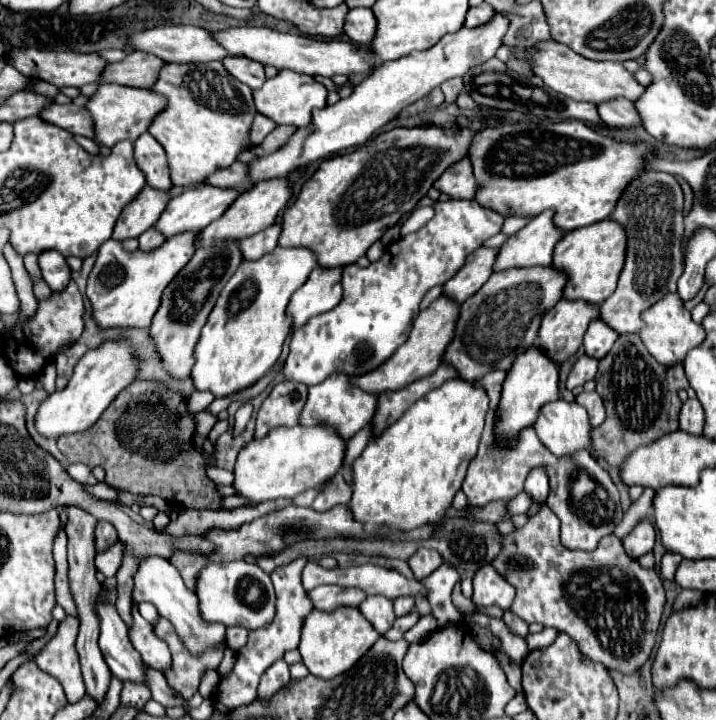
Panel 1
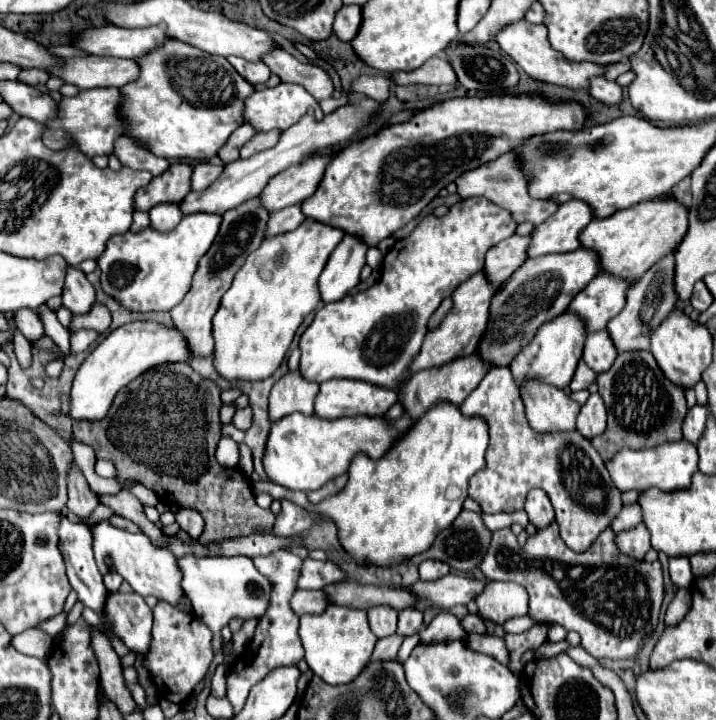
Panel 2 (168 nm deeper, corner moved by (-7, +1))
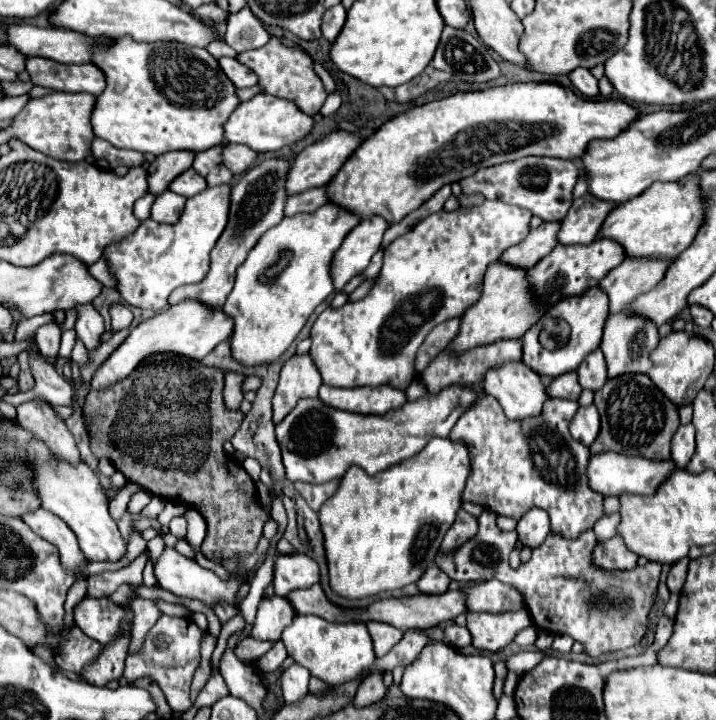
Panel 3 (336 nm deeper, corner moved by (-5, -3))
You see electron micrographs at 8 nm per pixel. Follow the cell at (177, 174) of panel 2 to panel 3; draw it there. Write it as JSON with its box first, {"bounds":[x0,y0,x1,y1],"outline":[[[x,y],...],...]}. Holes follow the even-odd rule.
{"bounds":[148,151,194,195],"outline":[[[172,151],[170,155],[156,157],[148,167],[148,191],[152,195],[164,193],[178,175],[192,167],[192,161],[194,155],[190,155],[190,151]]]}

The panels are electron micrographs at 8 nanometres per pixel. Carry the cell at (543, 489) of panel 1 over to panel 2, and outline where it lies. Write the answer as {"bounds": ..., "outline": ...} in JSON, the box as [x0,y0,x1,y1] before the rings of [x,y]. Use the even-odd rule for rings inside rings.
{"bounds":[526,489,554,529],"outline":[[[532,489],[526,497],[526,513],[530,517],[530,523],[536,529],[544,529],[548,523],[554,521],[554,509],[548,499],[548,495],[542,489]]]}

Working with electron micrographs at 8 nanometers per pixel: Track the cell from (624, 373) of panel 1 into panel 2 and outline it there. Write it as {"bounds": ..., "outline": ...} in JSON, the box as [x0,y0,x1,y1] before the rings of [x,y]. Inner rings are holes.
{"bounds":[592,351,688,461],"outline":[[[630,351],[618,355],[612,369],[598,375],[596,383],[600,387],[598,393],[606,403],[608,427],[602,435],[592,439],[592,445],[604,461],[624,447],[650,449],[682,439],[680,427],[688,411],[684,389],[664,377],[648,351]]]}

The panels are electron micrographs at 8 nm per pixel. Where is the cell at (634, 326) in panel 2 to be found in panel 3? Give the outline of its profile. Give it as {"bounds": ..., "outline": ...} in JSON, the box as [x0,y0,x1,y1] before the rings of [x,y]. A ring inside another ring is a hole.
{"bounds":[600,311,660,377],"outline":[[[630,311],[610,315],[604,325],[604,335],[600,341],[600,349],[608,363],[608,375],[618,377],[624,373],[646,373],[650,369],[648,355],[658,345],[658,341],[660,341],[658,325],[654,325],[650,319],[636,313],[632,315]]]}

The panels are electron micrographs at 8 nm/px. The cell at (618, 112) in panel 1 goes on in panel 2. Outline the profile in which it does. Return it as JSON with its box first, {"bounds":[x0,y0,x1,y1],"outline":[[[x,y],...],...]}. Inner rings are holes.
{"bounds":[590,77,622,105],"outline":[[[606,77],[590,79],[590,95],[604,105],[618,105],[622,101],[622,89],[616,81],[608,81]]]}

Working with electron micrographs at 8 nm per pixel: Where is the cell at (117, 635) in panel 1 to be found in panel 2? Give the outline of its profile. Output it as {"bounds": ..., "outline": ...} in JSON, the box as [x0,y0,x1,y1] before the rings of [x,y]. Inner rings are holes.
{"bounds":[58,513,108,631],"outline":[[[60,513],[60,531],[58,531],[58,535],[60,535],[60,553],[62,553],[62,557],[64,557],[66,575],[68,575],[68,579],[70,579],[72,589],[76,589],[78,599],[80,599],[86,607],[94,609],[94,611],[100,615],[100,619],[102,619],[102,623],[104,623],[104,631],[108,631],[108,627],[106,627],[106,617],[104,617],[104,613],[102,613],[104,601],[106,601],[106,597],[108,597],[108,589],[106,589],[104,583],[102,583],[102,575],[100,575],[100,571],[98,571],[98,567],[96,567],[96,561],[94,561],[94,555],[92,555],[92,535],[90,535],[90,529],[88,529],[86,525],[82,525],[82,523],[72,523],[72,521],[68,521],[66,515]]]}

